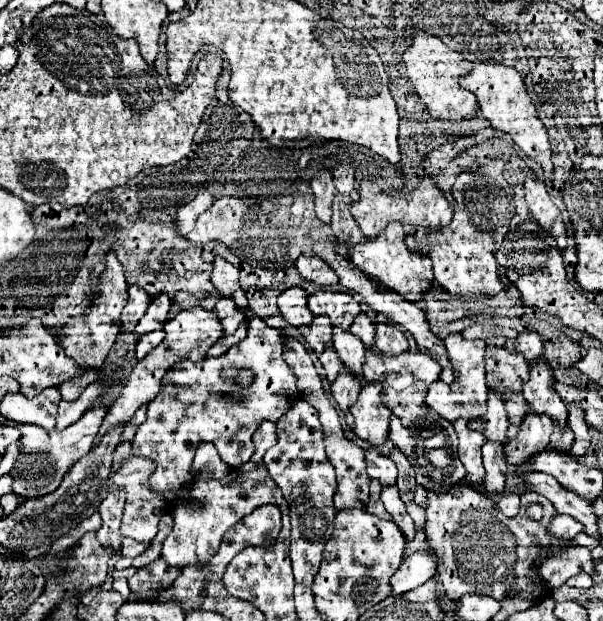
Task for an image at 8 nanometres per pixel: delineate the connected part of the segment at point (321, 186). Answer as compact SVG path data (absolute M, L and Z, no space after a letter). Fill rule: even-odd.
M323 170L319 180L311 180L311 190L315 194L315 214L323 224L331 222L331 200L335 196L335 184L331 172Z

